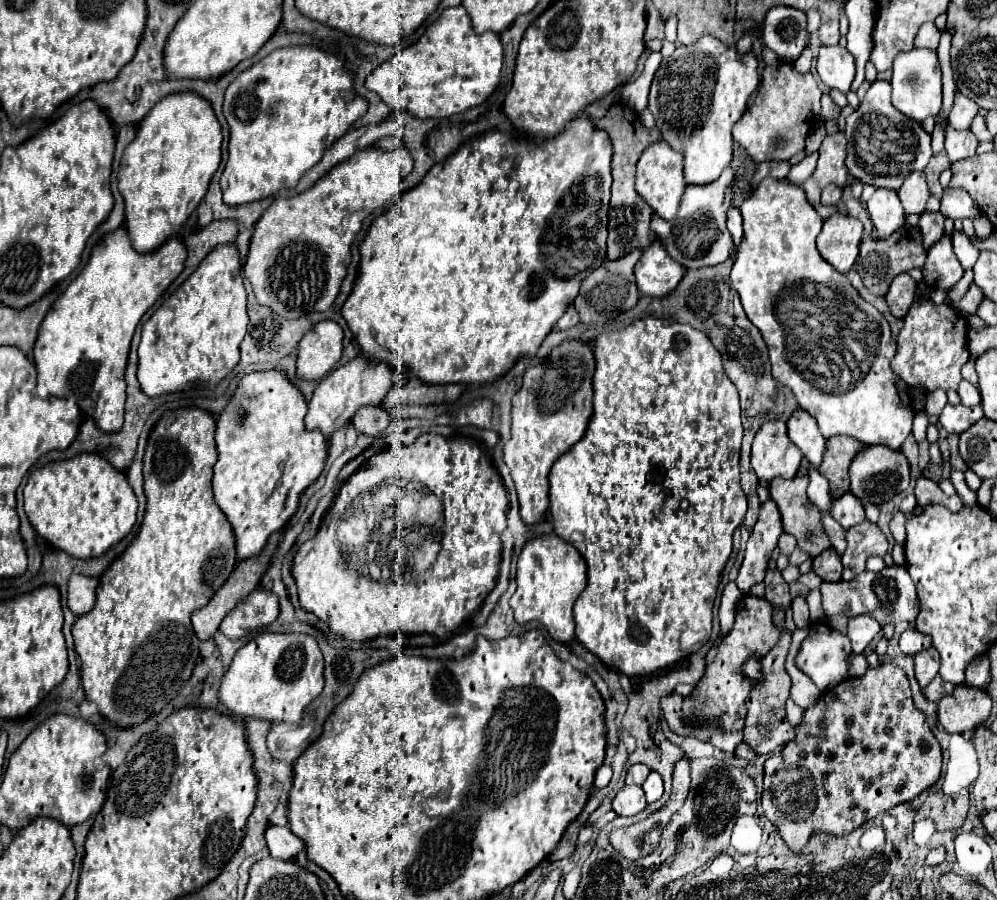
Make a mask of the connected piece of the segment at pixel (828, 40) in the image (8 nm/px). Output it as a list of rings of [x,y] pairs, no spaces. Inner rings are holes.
[[[827,21],[819,27],[819,41],[823,47],[835,47],[839,39],[839,21]]]

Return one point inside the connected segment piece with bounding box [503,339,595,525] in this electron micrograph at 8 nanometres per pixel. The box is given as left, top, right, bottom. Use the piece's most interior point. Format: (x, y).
(551, 411)

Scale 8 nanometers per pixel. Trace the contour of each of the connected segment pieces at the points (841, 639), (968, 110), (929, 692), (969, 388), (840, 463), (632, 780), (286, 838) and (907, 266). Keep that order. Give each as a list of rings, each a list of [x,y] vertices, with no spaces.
[[[813,623],[797,653],[797,667],[813,679],[819,689],[831,689],[847,677],[851,643],[845,635],[823,623]]]
[[[957,91],[957,93],[955,93],[953,111],[951,111],[951,115],[949,115],[949,125],[953,125],[955,129],[969,129],[973,117],[975,117],[977,113],[979,113],[979,105]]]
[[[935,677],[931,683],[929,683],[929,687],[927,689],[923,689],[923,695],[929,699],[929,701],[933,701],[933,703],[937,703],[937,701],[941,701],[945,695],[947,695],[947,685],[939,679],[939,677]]]
[[[961,381],[959,383],[959,389],[957,389],[959,397],[961,397],[961,403],[963,405],[979,405],[981,403],[981,395],[979,395],[979,389],[967,381]]]
[[[835,437],[827,441],[827,451],[819,471],[829,481],[833,499],[839,499],[843,493],[849,491],[849,467],[863,449],[865,445],[859,443],[857,439]]]
[[[639,763],[639,765],[629,767],[625,781],[627,781],[627,785],[643,785],[645,779],[647,779],[647,775],[649,775],[649,769]]]
[[[271,825],[265,831],[265,841],[269,847],[269,853],[273,859],[281,861],[293,861],[301,851],[305,851],[305,843],[297,839],[289,827],[277,827]]]
[[[901,227],[891,239],[885,241],[875,241],[871,237],[865,237],[861,243],[861,253],[855,263],[855,271],[861,275],[865,287],[875,295],[875,297],[885,297],[893,279],[901,273],[907,273],[911,269],[921,269],[925,263],[925,249],[923,249],[923,239],[919,231],[913,231],[919,227]]]

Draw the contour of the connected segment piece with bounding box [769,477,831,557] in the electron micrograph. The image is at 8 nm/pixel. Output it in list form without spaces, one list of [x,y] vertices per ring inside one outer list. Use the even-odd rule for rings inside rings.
[[[795,477],[795,479],[791,479],[791,483],[787,483],[783,479],[773,479],[769,483],[769,495],[779,507],[781,521],[783,521],[783,531],[797,539],[797,545],[799,545],[801,551],[815,557],[821,551],[825,551],[827,547],[831,547],[831,543],[829,543],[829,539],[823,531],[821,513],[815,511],[815,507],[811,507],[811,503],[807,503],[807,495],[805,495],[807,485],[809,485],[809,477]]]

